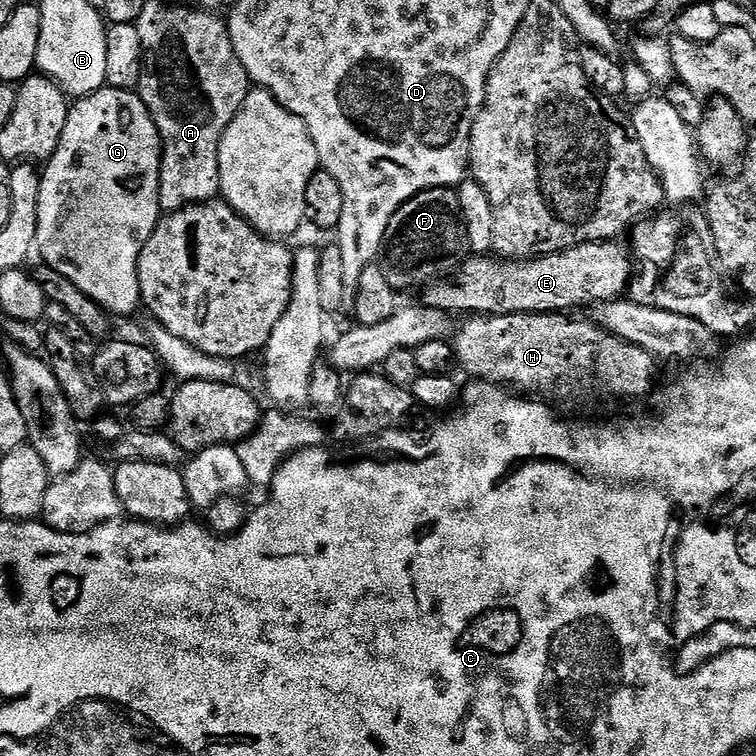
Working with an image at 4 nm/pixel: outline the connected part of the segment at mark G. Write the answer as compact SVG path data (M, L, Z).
M105 86L94 94L79 97L69 107L58 150L54 150L42 168L35 251L38 256L40 252L47 267L58 270L62 278L70 278L82 294L94 298L113 317L128 316L142 304L138 282L140 252L162 219L161 151L160 135L139 95Z

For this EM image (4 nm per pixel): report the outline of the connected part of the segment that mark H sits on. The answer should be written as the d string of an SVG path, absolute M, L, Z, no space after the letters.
M544 312L544 313L515 313L512 316L482 316L479 314L473 315L460 329L451 337L450 343L454 353L455 363L458 368L464 372L469 372L469 377L483 378L489 382L495 382L501 386L511 386L517 393L527 394L532 398L539 398L545 402L556 402L552 400L568 400L571 396L580 396L583 392L600 391L604 396L617 396L620 400L632 400L635 396L644 396L652 388L652 383L656 380L656 364L657 357L652 353L642 350L638 346L634 346L630 342L626 342L622 338L618 338L614 334L610 334L604 328L599 328L597 324L592 323L591 319L571 320L571 315L561 314L559 312Z

